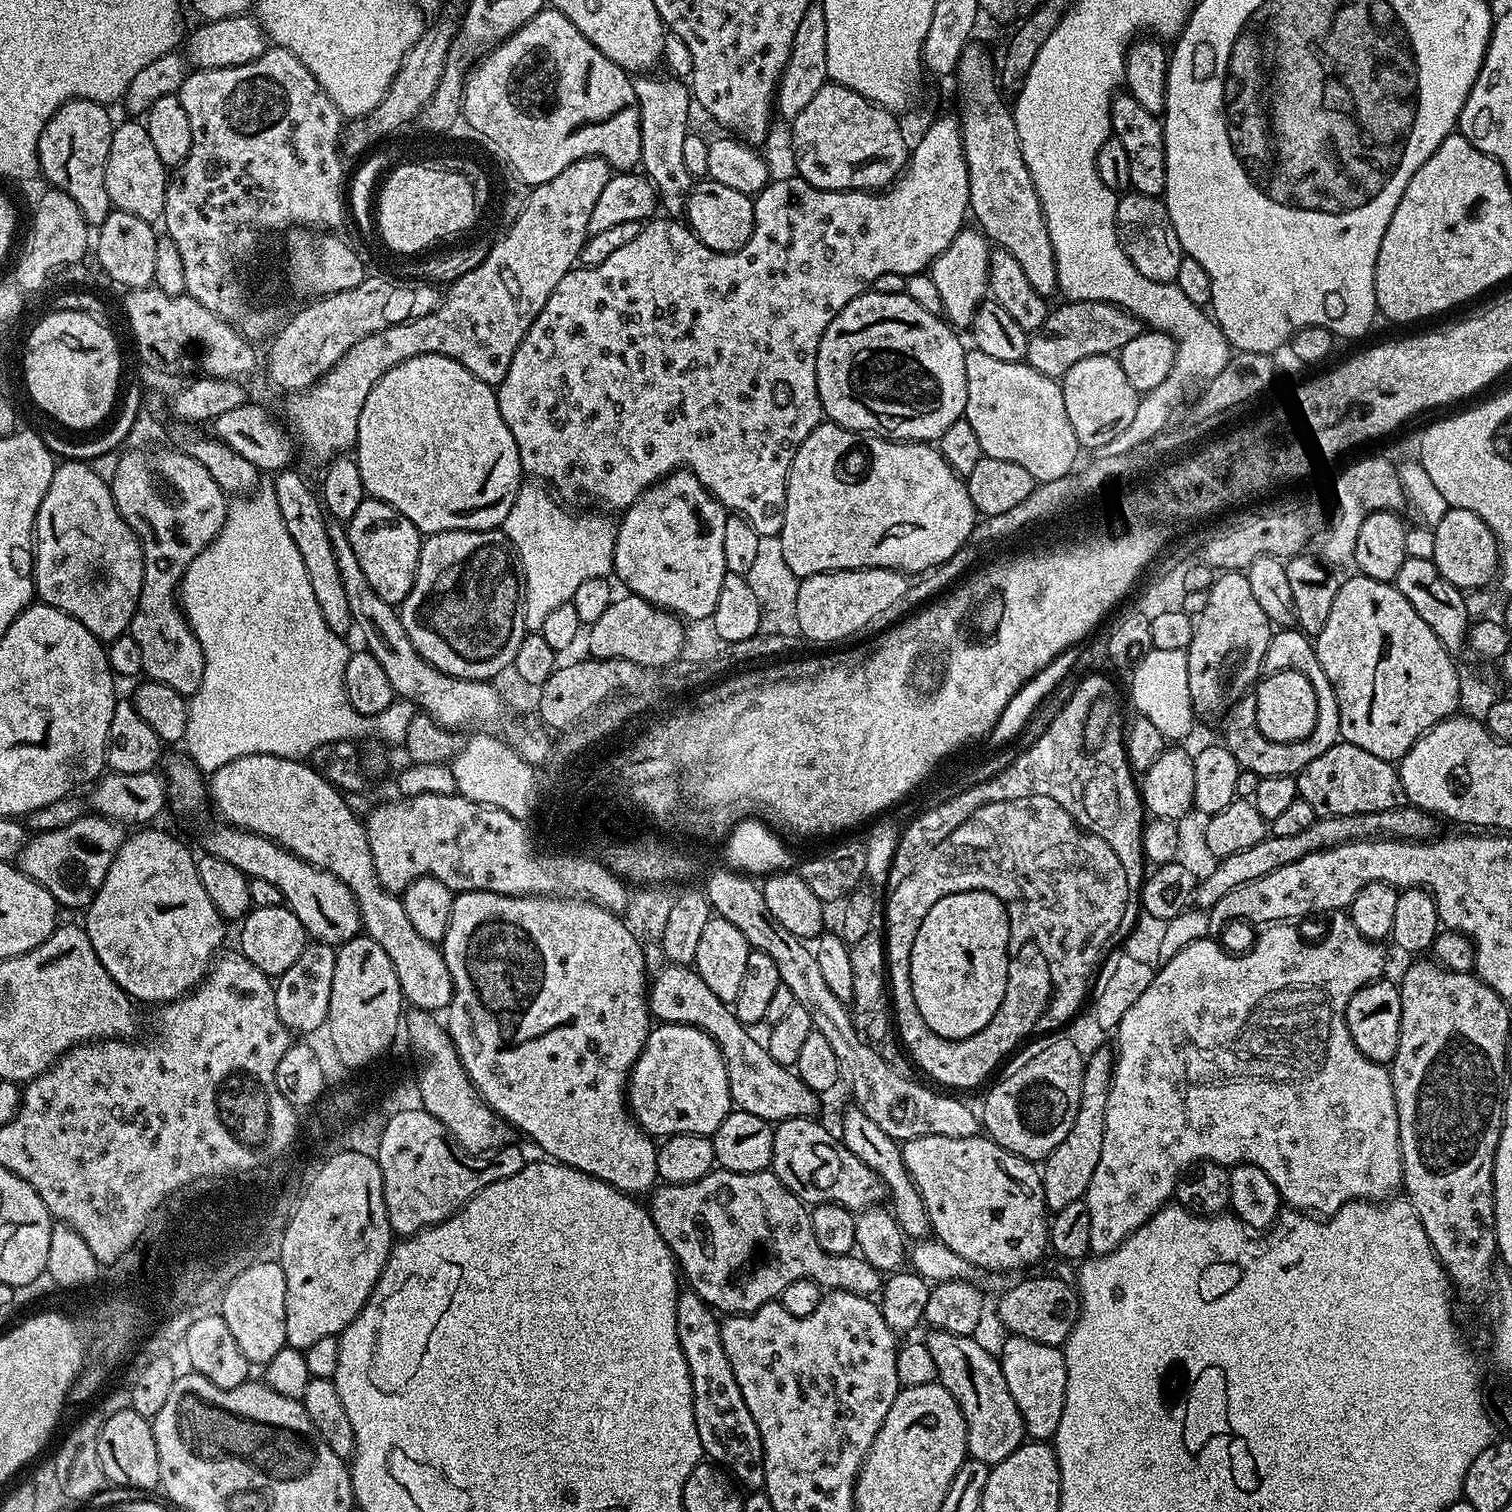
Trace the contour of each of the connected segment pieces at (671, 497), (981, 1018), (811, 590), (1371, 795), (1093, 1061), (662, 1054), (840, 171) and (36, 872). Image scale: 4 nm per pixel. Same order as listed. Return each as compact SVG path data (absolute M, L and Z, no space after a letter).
M677 470L663 476L651 488L647 488L629 508L623 509L616 529L616 545L612 567L614 576L625 584L633 596L640 596L655 608L664 608L675 616L688 620L707 621L714 606L718 606L718 590L722 590L722 578L728 571L722 550L726 531L728 509L712 497L687 470Z
M966 890L958 894L946 894L946 898L938 898L938 902L934 902L934 906L930 906L926 918L922 918L922 926L918 926L918 934L914 937L914 950L910 950L912 997L918 1006L918 1014L922 1014L922 1022L926 1022L926 1026L930 1026L930 1030L934 1030L934 1034L947 1040L965 1040L978 1034L978 1030L982 1030L982 1026L986 1026L990 1022L990 1018L994 1018L994 1014L998 1014L998 1006L1002 1006L1002 994L1006 994L1006 974L1010 959L1008 948L1010 949L1008 911L1004 909L1004 903L994 894L990 894L986 890Z
M843 568L837 572L819 572L813 576L803 577L797 586L796 598L798 624L801 626L801 634L803 639L805 641L813 640L813 642L816 644L832 644L835 642L835 640L844 640L847 638L847 636L852 636L855 634L855 632L862 631L863 628L871 622L871 620L878 619L879 616L883 614L883 612L886 612L886 614L892 612L894 602L898 602L898 598L902 598L902 594L906 594L909 583L909 577L905 575L905 573L894 568Z
M1337 742L1314 762L1295 773L1299 799L1310 802L1317 817L1370 814L1378 810L1394 810L1406 804L1402 778L1397 765L1391 760L1374 758L1362 746Z
M1108 1046L1096 1050L1084 1061L1082 1098L1078 1102L1078 1115L1074 1118L1074 1126L1070 1126L1070 1134L1062 1138L1060 1145L1042 1164L1044 1201L1049 1213L1055 1214L1062 1210L1062 1206L1070 1206L1070 1202L1078 1202L1087 1197L1090 1178L1094 1178L1098 1158L1102 1158L1102 1134L1106 1134L1106 1102L1112 1085L1113 1063L1114 1052Z
M657 1023L642 1046L626 1089L628 1107L640 1127L653 1138L678 1134L711 1137L733 1111L726 1062L714 1041L685 1024Z
M825 82L822 90L802 109L802 114L791 117L792 156L796 159L795 171L810 186L831 192L859 192L883 190L904 171L910 155L909 141L904 141L904 132L893 113L880 108L874 102L862 98L854 90L841 84Z
M87 814L72 825L49 832L37 832L24 843L24 849L15 858L21 872L38 882L64 908L87 909L96 891L110 870L114 854L126 839L126 832L116 821L99 814Z

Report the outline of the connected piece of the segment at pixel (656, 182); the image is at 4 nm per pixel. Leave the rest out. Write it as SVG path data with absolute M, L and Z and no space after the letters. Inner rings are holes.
M640 74L634 80L634 94L638 98L640 115L640 163L643 175L656 187L659 203L668 208L683 209L694 178L686 170L683 140L688 137L688 111L694 108L694 97L689 85L672 76Z

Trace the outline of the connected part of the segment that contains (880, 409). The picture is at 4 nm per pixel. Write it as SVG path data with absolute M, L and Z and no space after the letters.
M867 291L861 296L855 296L842 311L826 326L822 334L822 342L818 346L818 358L816 359L816 381L818 382L818 394L820 395L820 407L823 415L831 423L849 428L855 432L867 432L874 436L882 436L886 440L906 440L909 442L936 442L946 429L955 420L961 419L966 406L966 358L964 357L965 345L960 345L951 324L947 319L930 314L930 310L922 310L918 302L914 302L904 292L898 294L882 294L881 292Z

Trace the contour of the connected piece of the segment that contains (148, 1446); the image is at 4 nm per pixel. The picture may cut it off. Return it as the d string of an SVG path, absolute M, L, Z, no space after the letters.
M123 1406L103 1417L98 1434L98 1462L102 1462L105 1481L124 1488L156 1488L158 1474L158 1446L154 1446L154 1430L149 1417L138 1414L130 1406Z

